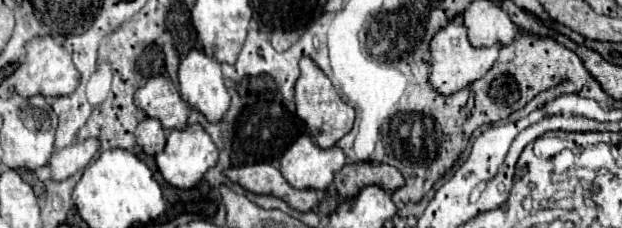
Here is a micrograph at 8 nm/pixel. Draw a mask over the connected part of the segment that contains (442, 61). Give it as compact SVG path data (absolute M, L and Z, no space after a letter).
M450 23L448 27L440 29L436 33L436 37L430 43L430 83L432 87L442 93L442 95L452 95L464 87L468 87L470 83L474 83L476 79L484 77L486 71L494 65L494 61L498 59L498 51L502 45L492 45L492 47L472 47L466 35L466 27L460 23Z

